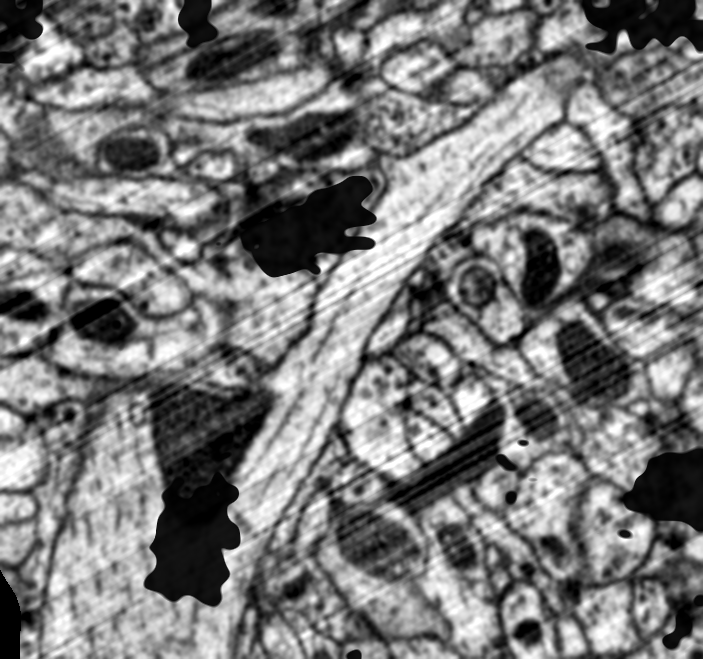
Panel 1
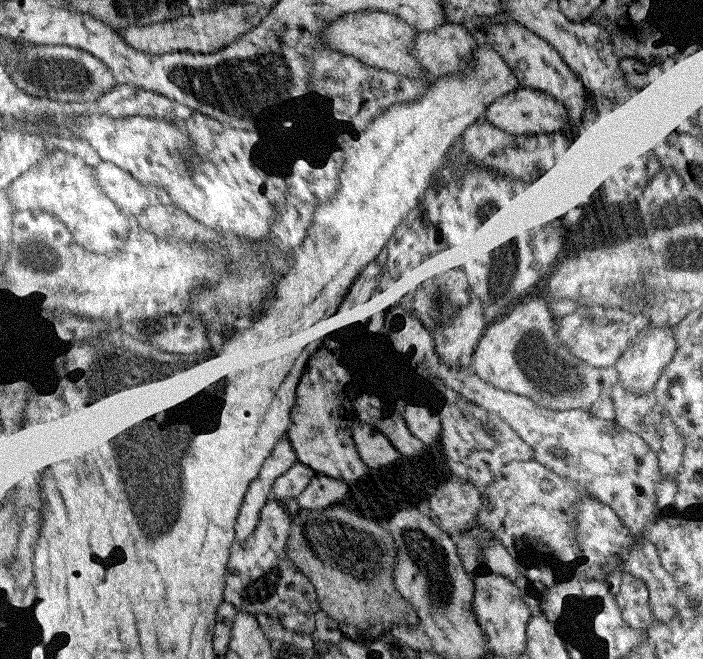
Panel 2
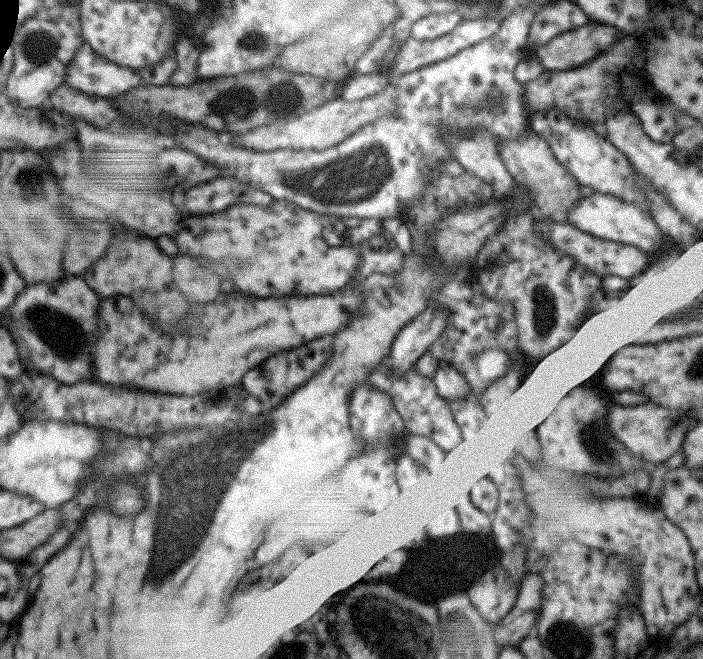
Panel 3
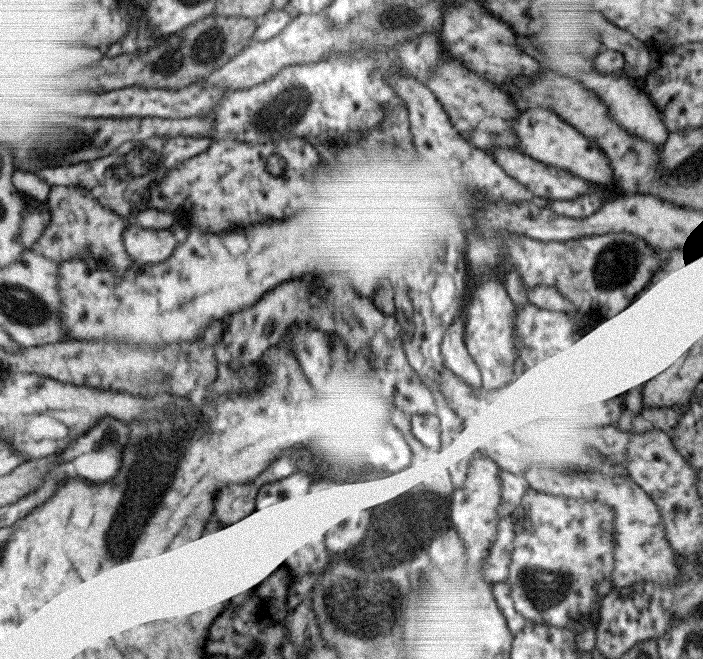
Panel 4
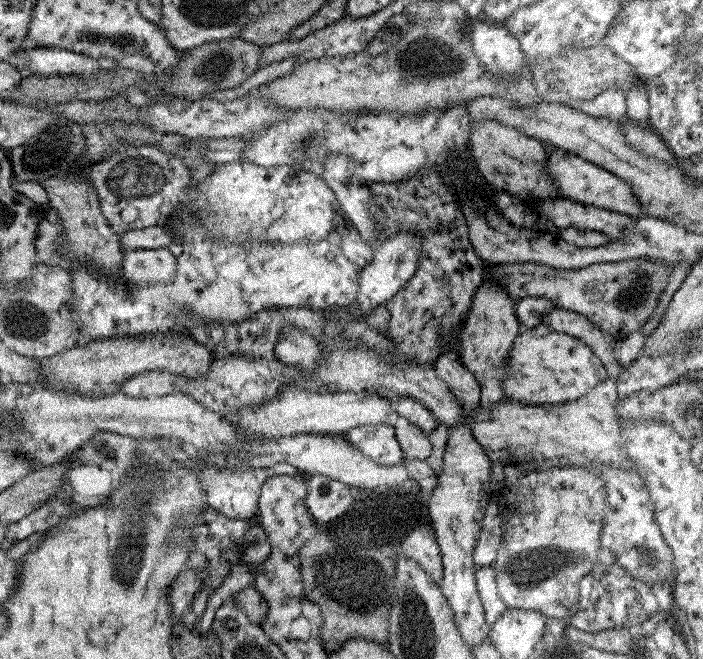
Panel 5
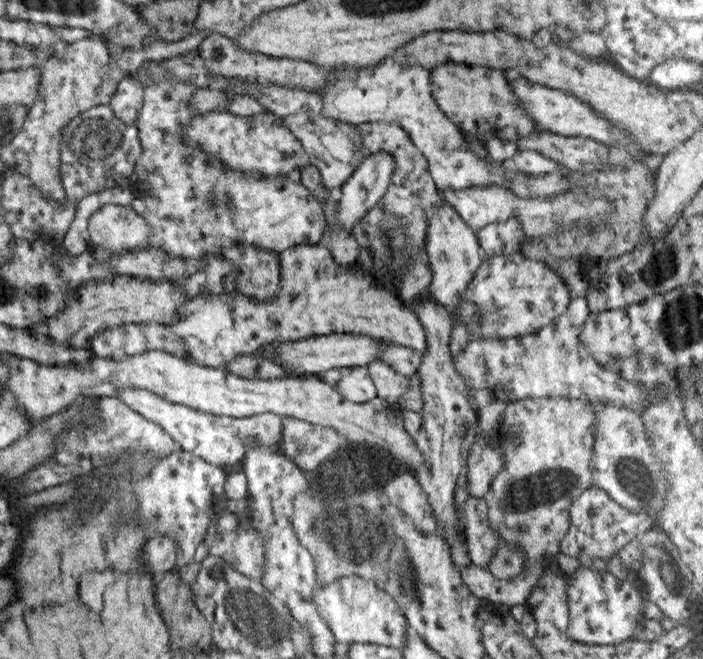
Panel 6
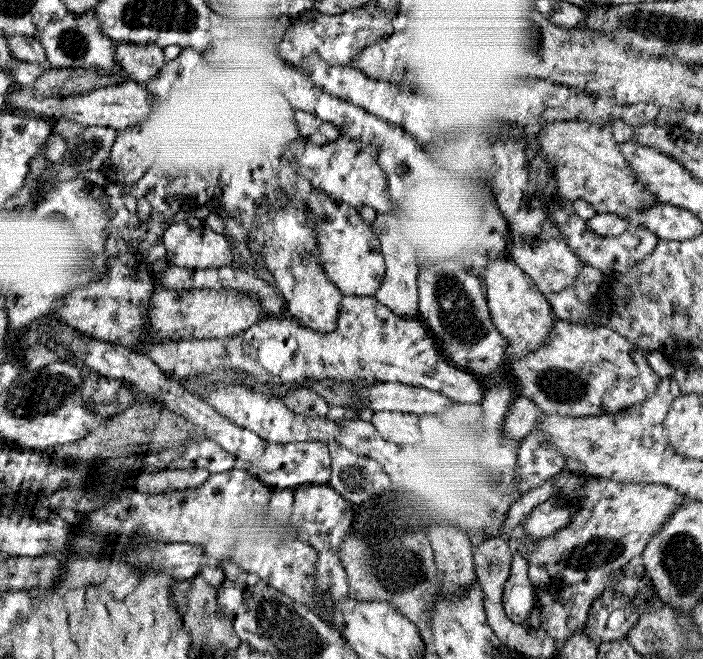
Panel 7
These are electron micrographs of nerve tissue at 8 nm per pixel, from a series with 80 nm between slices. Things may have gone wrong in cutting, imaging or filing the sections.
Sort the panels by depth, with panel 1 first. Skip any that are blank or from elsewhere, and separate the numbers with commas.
1, 2, 3, 4, 5, 6, 7

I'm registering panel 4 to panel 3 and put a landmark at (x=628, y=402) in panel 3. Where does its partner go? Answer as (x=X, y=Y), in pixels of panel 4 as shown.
(x=548, y=305)

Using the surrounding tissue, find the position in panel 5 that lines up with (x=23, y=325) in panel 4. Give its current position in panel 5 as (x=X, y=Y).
(x=20, y=336)

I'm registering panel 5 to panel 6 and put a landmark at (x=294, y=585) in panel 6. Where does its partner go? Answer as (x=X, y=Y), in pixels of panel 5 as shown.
(x=300, y=639)

